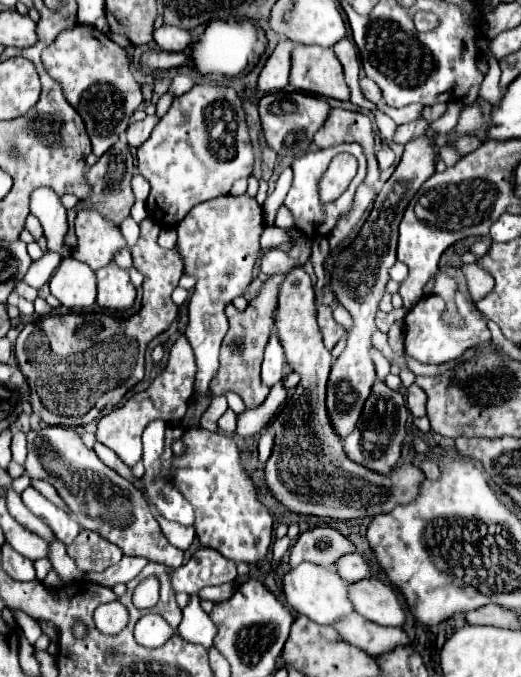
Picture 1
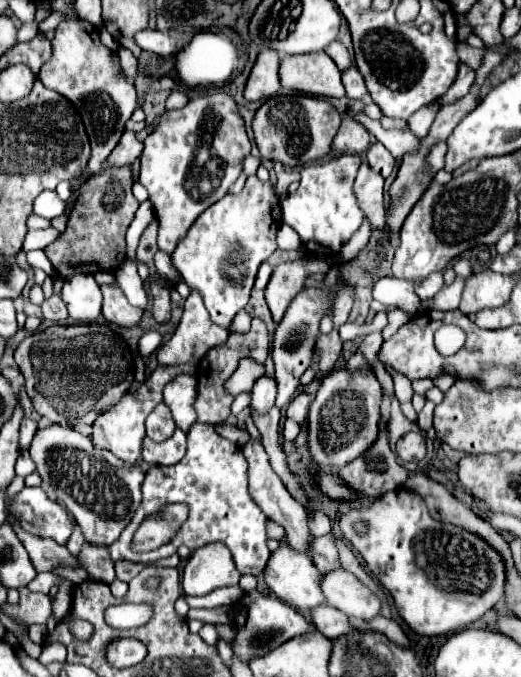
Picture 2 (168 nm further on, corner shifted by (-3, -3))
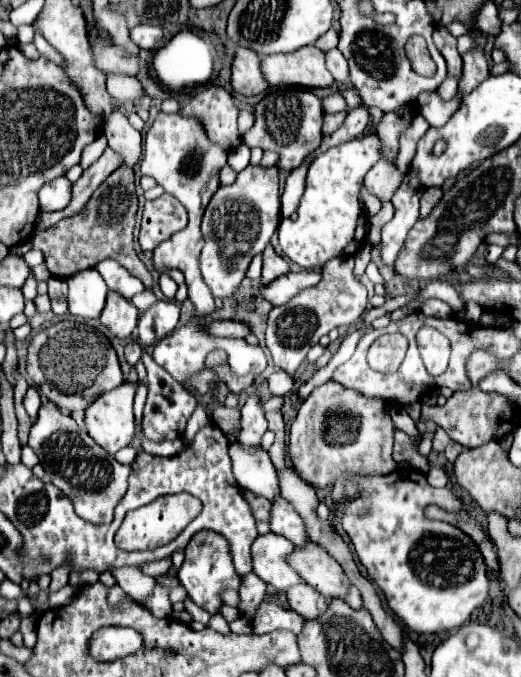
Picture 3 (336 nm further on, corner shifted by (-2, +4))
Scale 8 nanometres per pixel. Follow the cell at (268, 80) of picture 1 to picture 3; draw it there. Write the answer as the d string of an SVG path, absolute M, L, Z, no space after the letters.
M238 48L232 62L230 82L234 92L242 96L254 96L268 90L260 72L260 56L248 48Z

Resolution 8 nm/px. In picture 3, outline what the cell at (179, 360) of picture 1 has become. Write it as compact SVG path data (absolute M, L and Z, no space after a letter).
M124 382L98 396L84 410L84 424L90 438L110 454L116 454L134 438L134 394L136 384Z

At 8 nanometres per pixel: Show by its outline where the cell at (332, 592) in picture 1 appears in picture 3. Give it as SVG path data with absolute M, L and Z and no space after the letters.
M274 532L260 534L252 544L252 572L278 592L300 584L300 576L286 562L286 552L292 548L292 542L284 540L284 536Z

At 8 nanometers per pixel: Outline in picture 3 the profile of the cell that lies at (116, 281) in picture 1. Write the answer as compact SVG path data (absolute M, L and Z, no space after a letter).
M108 292L108 300L102 310L100 322L116 338L128 338L136 326L136 306L128 300L116 296L116 292Z

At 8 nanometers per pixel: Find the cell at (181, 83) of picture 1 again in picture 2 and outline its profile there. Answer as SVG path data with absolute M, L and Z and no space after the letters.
M171 91L167 97L167 109L181 109L189 101L187 93L183 91Z

